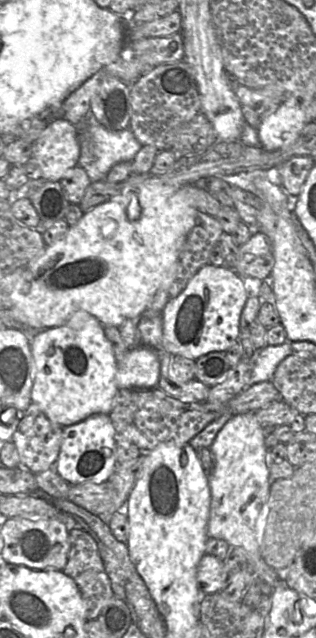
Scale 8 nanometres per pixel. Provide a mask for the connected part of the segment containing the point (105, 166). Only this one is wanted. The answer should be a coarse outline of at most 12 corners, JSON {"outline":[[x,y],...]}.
{"outline":[[92,115],[80,130],[78,165],[91,182],[142,148],[130,128]]}

